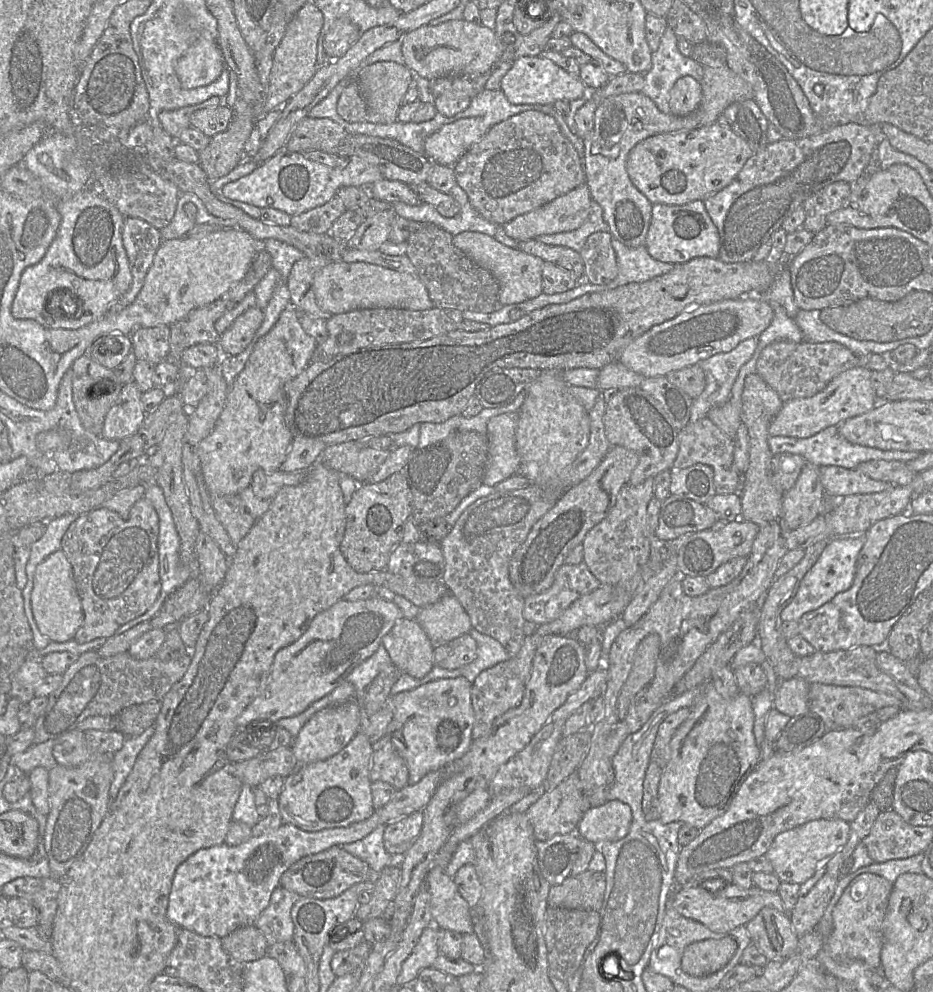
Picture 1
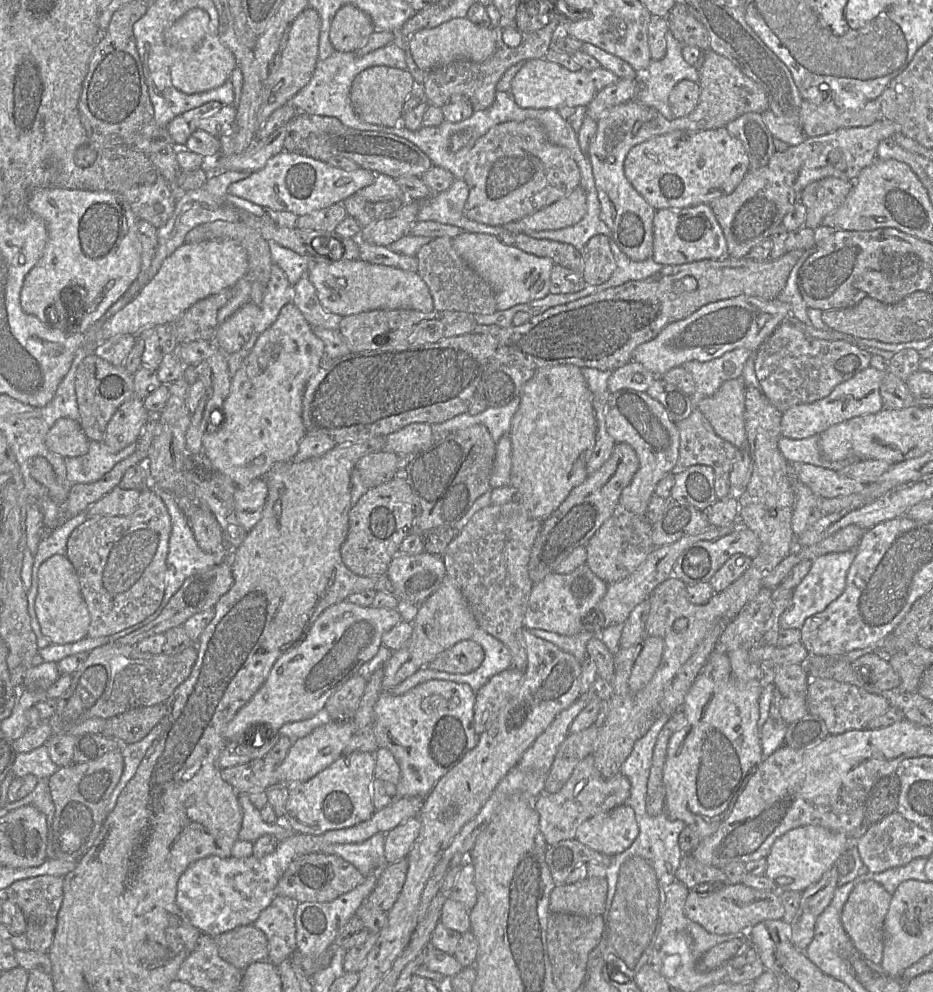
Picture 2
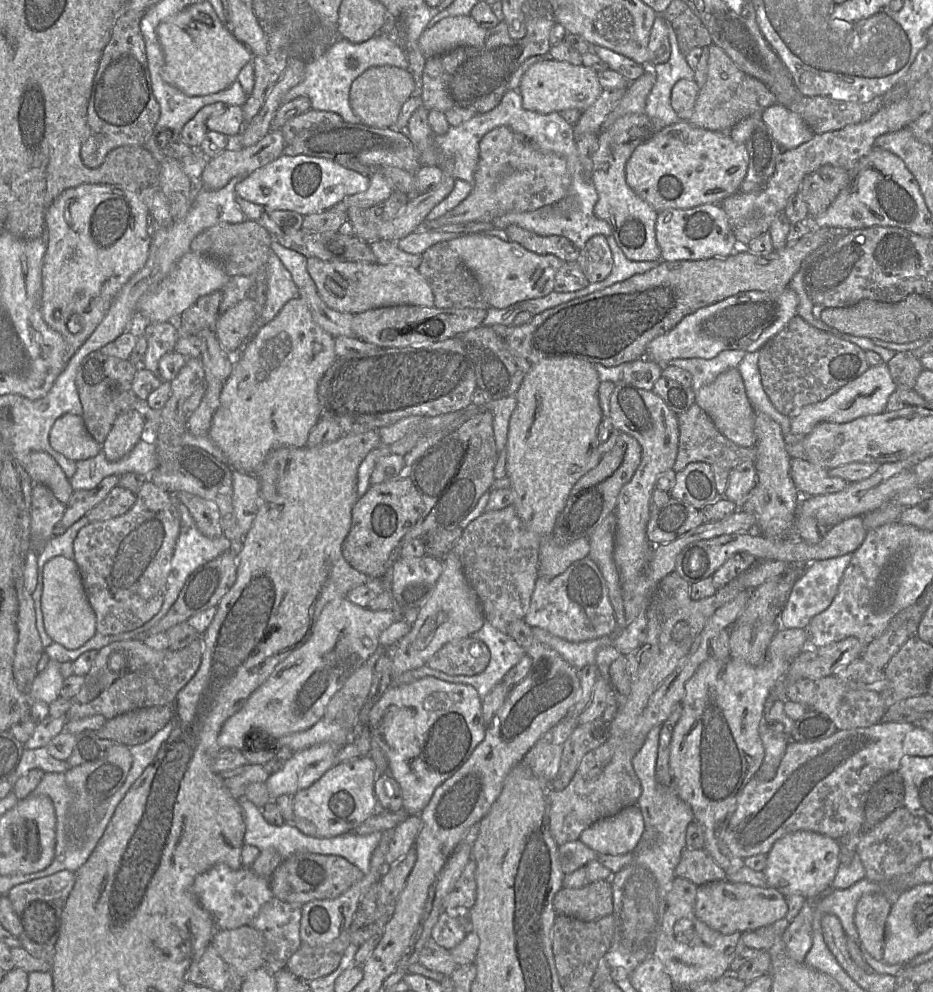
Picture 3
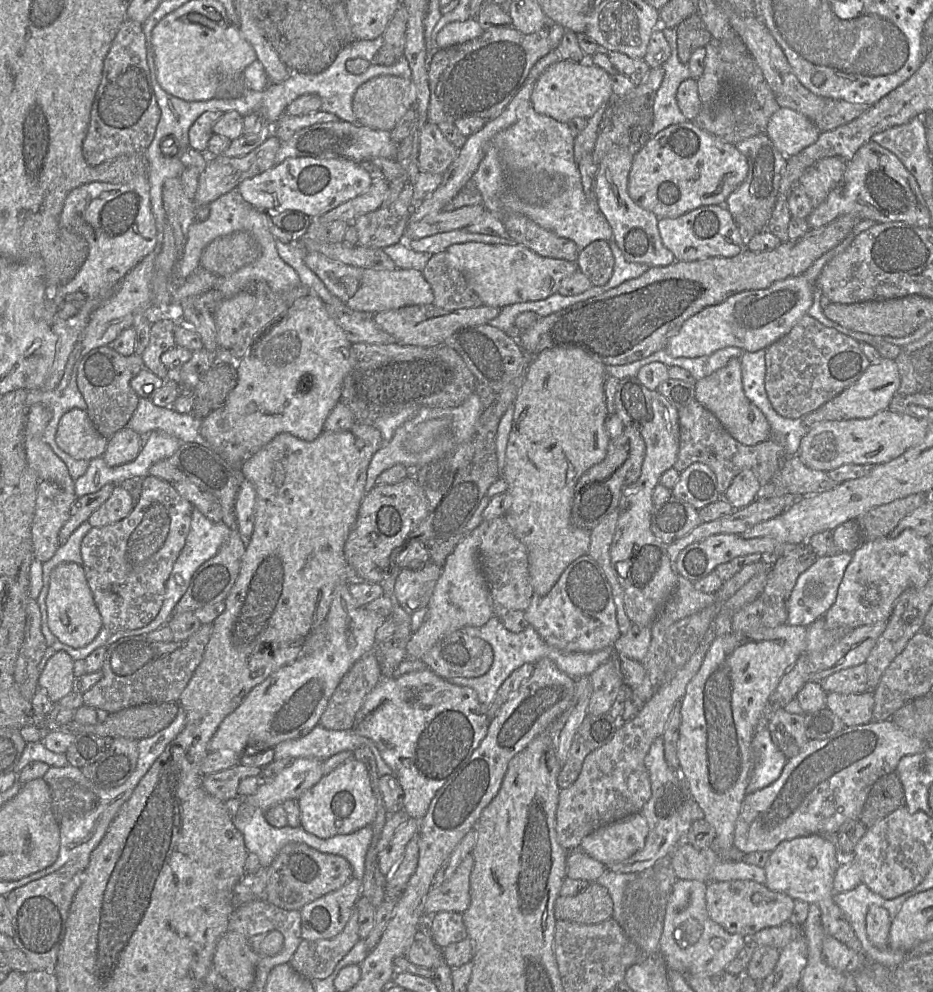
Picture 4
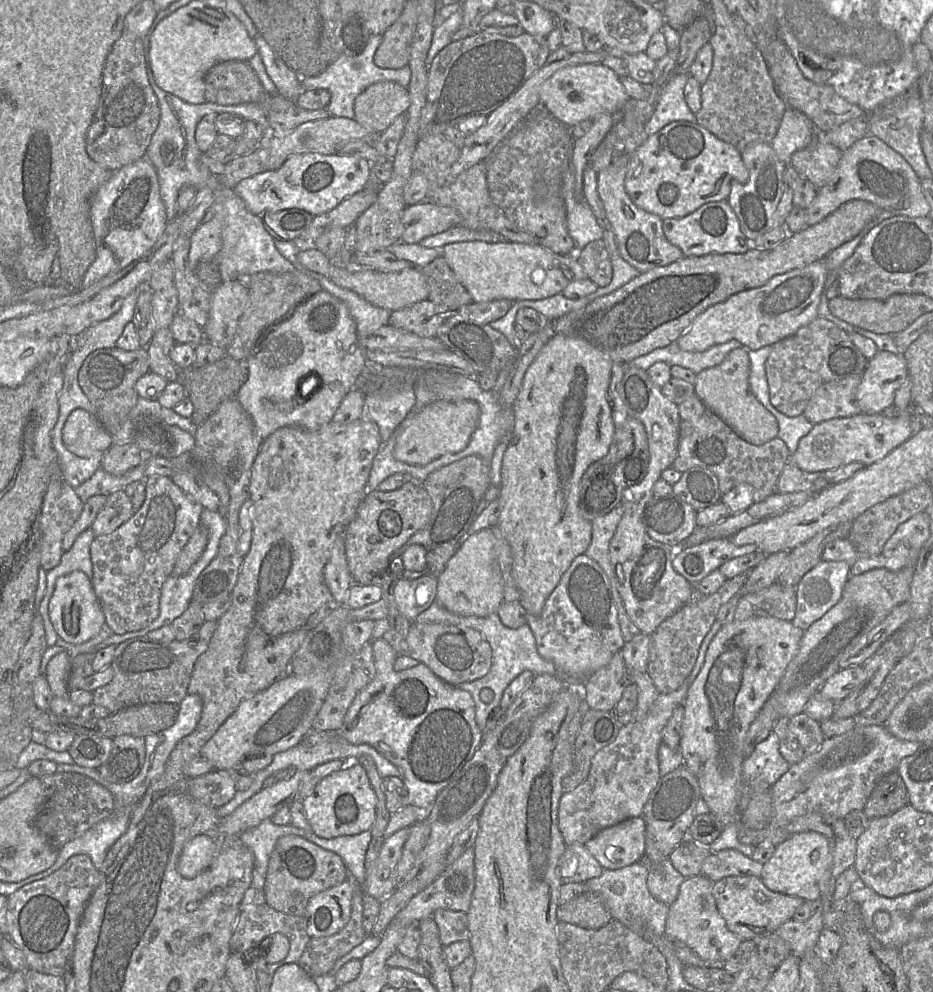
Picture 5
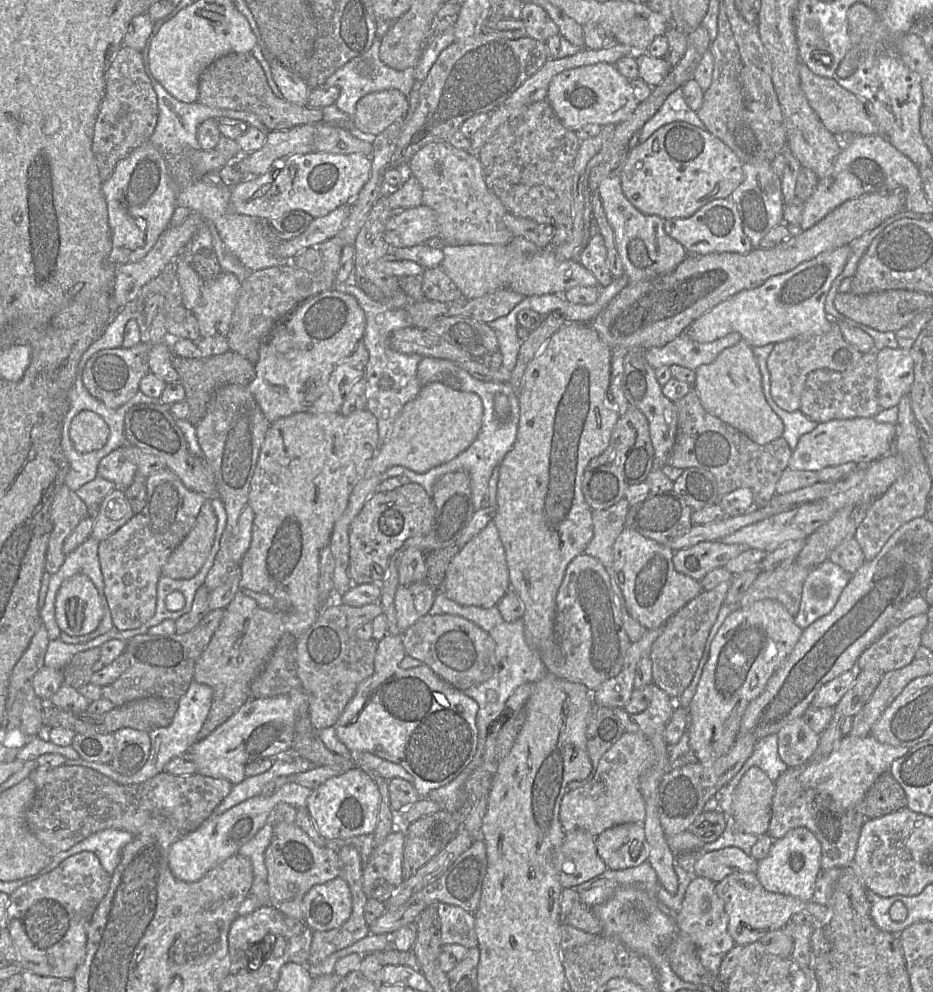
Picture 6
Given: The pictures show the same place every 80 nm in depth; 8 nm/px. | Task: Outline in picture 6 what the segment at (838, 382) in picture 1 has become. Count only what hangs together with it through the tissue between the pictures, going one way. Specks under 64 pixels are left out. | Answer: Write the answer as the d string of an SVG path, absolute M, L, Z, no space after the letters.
M883 348L876 351L877 357L877 396L880 409L897 406L900 399L909 394L914 381L914 362L909 350L903 348Z

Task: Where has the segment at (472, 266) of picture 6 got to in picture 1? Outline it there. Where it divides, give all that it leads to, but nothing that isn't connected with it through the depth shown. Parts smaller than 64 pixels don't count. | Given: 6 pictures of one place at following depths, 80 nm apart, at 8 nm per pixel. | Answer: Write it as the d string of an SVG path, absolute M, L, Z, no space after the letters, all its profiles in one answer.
M466 231L453 238L454 245L463 251L474 262L489 270L500 286L501 304L508 305L533 299L543 293L542 267L544 260L530 255L520 249L510 248L494 237L480 232Z

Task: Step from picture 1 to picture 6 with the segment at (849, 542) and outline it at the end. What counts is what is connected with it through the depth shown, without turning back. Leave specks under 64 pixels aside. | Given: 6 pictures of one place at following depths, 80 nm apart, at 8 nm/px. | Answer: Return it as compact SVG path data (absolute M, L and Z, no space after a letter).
M829 559L811 569L803 584L800 609L794 616L795 623L804 630L827 615L851 577L851 574Z

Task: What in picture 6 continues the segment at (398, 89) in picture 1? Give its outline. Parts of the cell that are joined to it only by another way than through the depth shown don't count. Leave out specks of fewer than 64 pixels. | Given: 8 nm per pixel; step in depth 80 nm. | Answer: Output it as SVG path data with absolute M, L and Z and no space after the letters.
M384 90L367 94L357 102L352 117L352 127L364 137L375 137L395 121L403 119L408 112L408 107L408 98L398 90Z

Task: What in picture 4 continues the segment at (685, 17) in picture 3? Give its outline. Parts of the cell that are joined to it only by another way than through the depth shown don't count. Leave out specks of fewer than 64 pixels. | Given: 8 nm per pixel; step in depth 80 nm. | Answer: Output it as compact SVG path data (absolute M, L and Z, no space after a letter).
M697 13L683 20L675 30L678 57L684 64L688 64L692 53L697 48L705 47L712 40L710 32Z

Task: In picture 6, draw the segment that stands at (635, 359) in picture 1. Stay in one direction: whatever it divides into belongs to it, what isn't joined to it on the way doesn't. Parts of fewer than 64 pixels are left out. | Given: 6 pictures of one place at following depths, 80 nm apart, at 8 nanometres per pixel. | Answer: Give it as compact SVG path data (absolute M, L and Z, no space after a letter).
M843 245L823 252L786 273L772 276L762 285L753 289L743 290L714 306L693 322L686 333L696 342L708 343L729 333L736 332L752 347L779 343L796 337L825 334L833 326L833 320L825 312L825 299L833 281L843 270L849 256L849 245Z

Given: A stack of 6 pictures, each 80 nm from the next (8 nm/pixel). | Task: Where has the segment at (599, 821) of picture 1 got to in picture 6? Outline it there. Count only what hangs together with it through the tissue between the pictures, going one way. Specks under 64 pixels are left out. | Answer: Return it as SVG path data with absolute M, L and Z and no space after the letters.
M624 823L605 829L595 837L598 855L607 868L622 870L642 864L649 846L643 823Z

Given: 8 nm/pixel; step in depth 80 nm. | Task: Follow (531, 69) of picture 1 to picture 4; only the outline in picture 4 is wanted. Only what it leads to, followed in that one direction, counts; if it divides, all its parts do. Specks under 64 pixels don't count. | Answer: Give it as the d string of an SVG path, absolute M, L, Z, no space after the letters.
M560 60L550 65L536 80L530 103L535 112L568 123L575 117L590 118L605 103L613 101L610 74L590 61Z

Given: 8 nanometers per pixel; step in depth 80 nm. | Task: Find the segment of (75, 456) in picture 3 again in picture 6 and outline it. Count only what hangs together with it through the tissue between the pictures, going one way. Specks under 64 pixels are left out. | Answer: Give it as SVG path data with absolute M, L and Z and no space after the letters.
M83 410L73 419L69 428L70 439L77 451L89 453L104 447L109 438L109 427L101 416Z

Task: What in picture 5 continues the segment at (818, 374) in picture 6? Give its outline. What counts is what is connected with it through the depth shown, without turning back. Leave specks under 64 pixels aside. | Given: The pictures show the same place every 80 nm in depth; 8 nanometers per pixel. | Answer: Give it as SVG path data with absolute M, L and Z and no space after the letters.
M862 375L822 384L810 398L803 414L814 425L833 418L845 418L861 413L856 403L856 391Z

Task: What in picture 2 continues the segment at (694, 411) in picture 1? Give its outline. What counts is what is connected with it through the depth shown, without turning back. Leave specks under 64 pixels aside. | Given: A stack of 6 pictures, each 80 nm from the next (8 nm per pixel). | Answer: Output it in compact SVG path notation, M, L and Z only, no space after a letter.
M737 348L709 361L693 360L681 365L694 378L695 392L690 396L693 409L702 399L715 394L725 381L742 377L744 365L752 352Z

